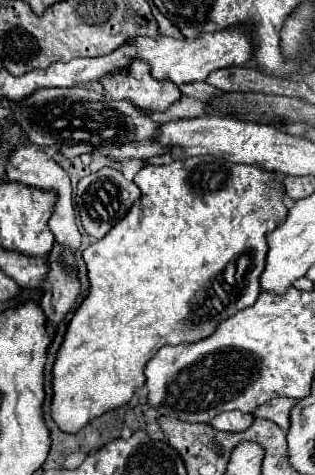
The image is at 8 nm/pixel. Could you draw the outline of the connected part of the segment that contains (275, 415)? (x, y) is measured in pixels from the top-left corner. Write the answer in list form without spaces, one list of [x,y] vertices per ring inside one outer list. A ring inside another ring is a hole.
[[[272,398],[270,402],[266,402],[264,406],[260,406],[260,408],[256,408],[254,410],[254,418],[264,418],[264,420],[272,420],[272,422],[276,422],[284,432],[288,430],[288,426],[290,426],[290,410],[292,410],[292,406],[296,404],[296,400],[292,400],[292,398]]]

